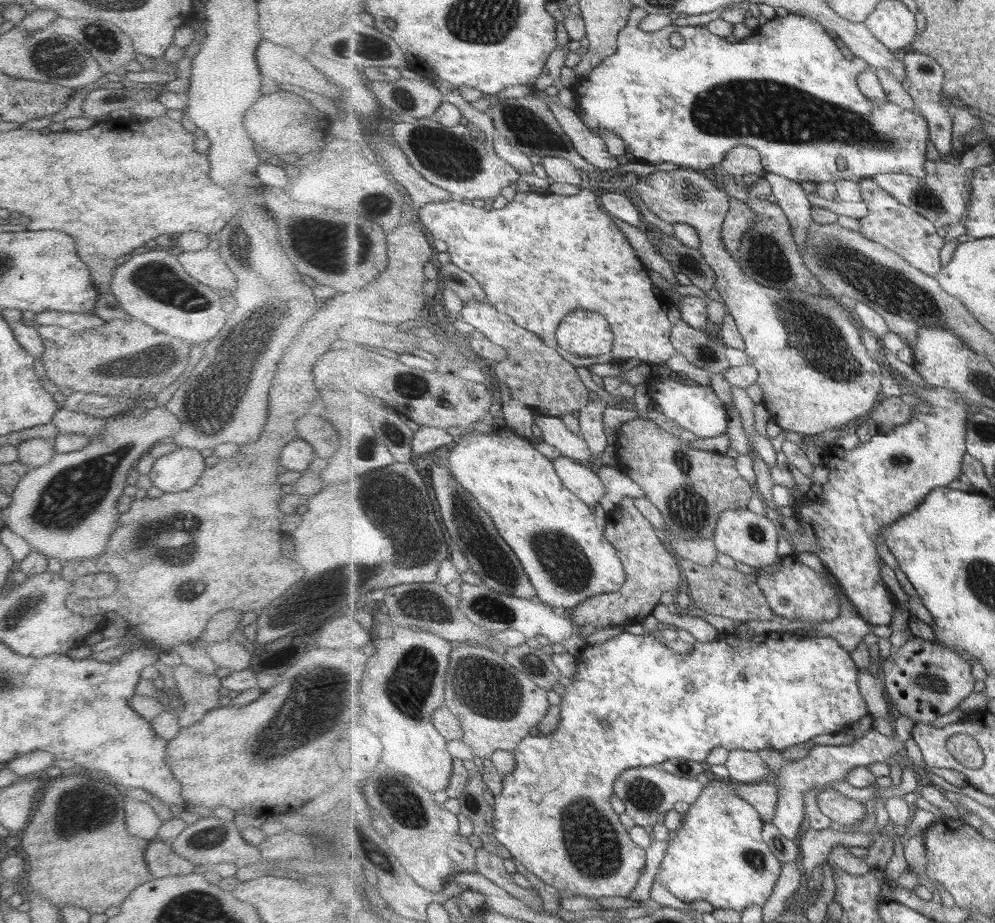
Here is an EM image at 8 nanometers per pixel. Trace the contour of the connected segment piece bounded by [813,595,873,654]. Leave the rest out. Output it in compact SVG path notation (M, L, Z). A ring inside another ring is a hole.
M843 595L843 607L839 618L813 626L822 636L834 638L849 654L857 650L867 634L873 634L869 623L847 595Z

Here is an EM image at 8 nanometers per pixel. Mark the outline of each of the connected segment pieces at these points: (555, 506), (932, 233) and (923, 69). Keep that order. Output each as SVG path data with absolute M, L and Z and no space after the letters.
M503 427L499 430L495 430L490 434L477 434L477 435L462 435L462 440L448 455L448 461L451 473L454 474L455 479L467 488L469 492L475 492L475 496L479 496L479 502L483 504L483 508L487 508L487 512L491 512L491 516L495 516L495 524L499 524L499 532L503 532L503 538L511 544L511 548L517 552L519 560L523 564L526 573L530 577L531 583L537 590L537 599L541 602L553 607L557 611L567 610L567 608L575 608L579 604L585 602L587 598L593 596L616 593L621 590L621 587L626 584L627 574L621 558L615 546L611 544L610 540L607 540L605 536L605 526L607 526L607 512L603 506L589 507L583 500L580 500L575 494L572 494L563 481L555 472L553 468L552 460L549 460L547 456L543 456L535 446L532 446L532 441L527 440L521 436L518 436L511 428Z
M873 178L863 179L859 185L863 191L863 201L868 209L868 213L858 219L859 232L869 240L889 247L929 276L937 277L945 265L942 254L947 246L945 244L947 240L937 234L937 228L929 219L915 212L915 209L901 204L890 192L883 190Z
M911 50L904 58L905 67L907 67L906 80L903 86L908 93L913 96L913 100L923 116L929 121L929 131L931 131L930 141L943 156L951 155L953 152L953 116L949 110L941 104L941 96L944 93L944 83L946 80L945 69L933 58L927 54Z

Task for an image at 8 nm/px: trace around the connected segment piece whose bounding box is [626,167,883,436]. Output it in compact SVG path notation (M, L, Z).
M678 167L673 171L655 171L649 175L642 176L639 178L639 181L635 183L635 185L627 187L626 190L631 190L635 196L638 196L642 200L651 212L663 221L668 222L671 225L674 225L675 223L690 224L693 228L697 228L701 240L700 249L707 262L709 262L709 266L711 266L718 276L717 290L719 290L719 294L721 294L723 300L725 300L725 303L728 306L728 312L734 317L741 334L743 334L746 346L745 350L752 360L751 364L753 364L755 369L759 371L759 378L757 378L757 382L755 383L759 385L762 391L765 408L769 410L772 414L774 422L781 429L794 431L801 436L815 436L815 434L821 434L821 432L825 432L825 430L843 428L846 424L849 424L851 420L855 420L856 418L859 418L859 416L865 416L865 414L871 414L876 407L878 399L877 396L881 394L881 378L883 378L883 374L881 374L882 360L875 359L870 355L868 348L865 346L865 343L863 343L863 339L861 339L861 331L857 328L858 320L855 318L853 311L843 306L843 304L839 302L838 298L834 298L827 293L813 295L813 293L809 294L797 289L779 290L776 288L769 288L767 285L759 284L750 276L747 276L746 273L743 272L743 269L740 267L737 260L735 260L735 257L727 251L727 247L725 247L725 244L723 243L723 231L721 230L723 230L723 224L729 214L731 198L729 194L721 188L718 182L713 184L707 176L699 174L696 170Z

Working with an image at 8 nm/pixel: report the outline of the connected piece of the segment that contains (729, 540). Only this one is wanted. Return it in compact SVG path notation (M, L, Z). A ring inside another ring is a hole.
M727 510L719 517L713 539L720 552L757 570L774 566L782 560L777 555L777 542L782 532L779 523L772 519L769 520L765 515L755 514L751 510Z

